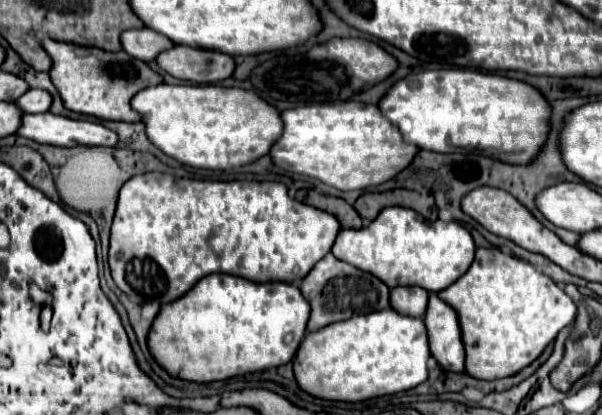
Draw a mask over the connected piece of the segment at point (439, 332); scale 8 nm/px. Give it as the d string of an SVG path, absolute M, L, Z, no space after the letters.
M433 292L429 294L425 324L429 330L431 354L437 358L441 368L447 372L463 372L465 346L457 312Z

